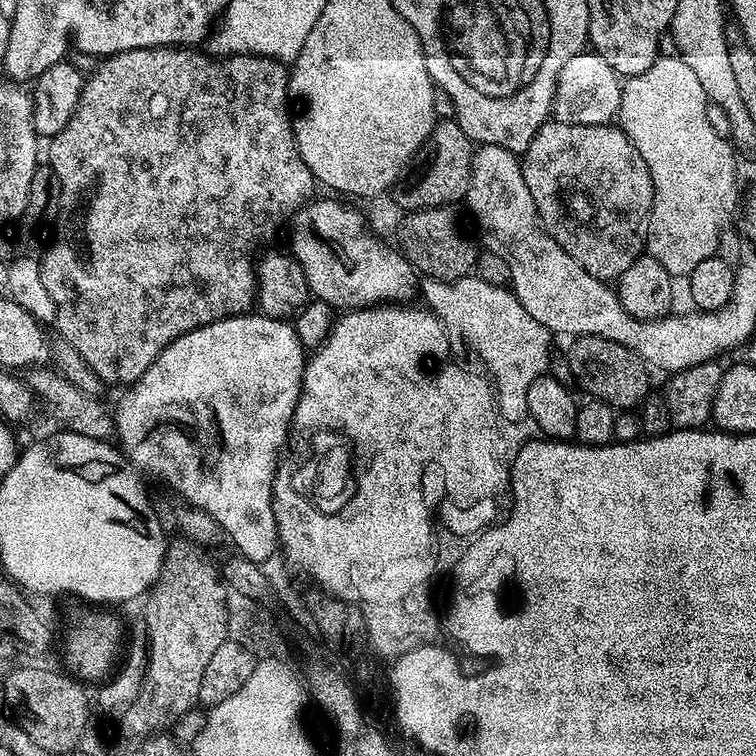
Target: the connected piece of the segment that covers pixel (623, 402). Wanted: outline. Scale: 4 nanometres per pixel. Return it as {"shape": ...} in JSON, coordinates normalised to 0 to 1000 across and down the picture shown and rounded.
{"shape":[[[763,444],[749,463],[757,491],[755,501],[769,508],[779,525],[802,533],[813,542],[836,542],[852,533],[858,522],[857,492],[851,476],[840,471],[828,458],[807,452],[795,444]]]}

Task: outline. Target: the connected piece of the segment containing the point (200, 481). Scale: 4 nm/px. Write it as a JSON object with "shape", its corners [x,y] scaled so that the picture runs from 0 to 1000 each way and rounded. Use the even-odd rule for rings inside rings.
{"shape":[[[319,415],[306,418],[288,426],[278,426],[262,437],[251,437],[241,442],[220,463],[204,474],[204,479],[188,495],[185,503],[180,503],[168,515],[169,519],[151,538],[152,581],[156,593],[173,607],[180,608],[187,618],[196,619],[200,624],[213,624],[233,642],[250,660],[266,667],[265,673],[272,677],[278,685],[283,685],[292,697],[294,705],[300,713],[307,713],[313,720],[316,734],[324,735],[337,746],[348,747],[349,741],[360,735],[360,729],[366,729],[368,710],[365,708],[365,692],[362,690],[362,675],[360,673],[360,639],[365,635],[365,616],[372,612],[370,597],[377,597],[384,582],[386,549],[394,537],[397,511],[402,499],[402,483],[405,480],[405,463],[394,452],[394,442],[390,433],[380,422],[365,422],[348,415]]]}

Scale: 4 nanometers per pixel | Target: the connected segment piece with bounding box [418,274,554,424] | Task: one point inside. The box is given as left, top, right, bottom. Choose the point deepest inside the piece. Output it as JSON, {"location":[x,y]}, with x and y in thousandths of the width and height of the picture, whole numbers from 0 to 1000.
{"location":[683,462]}

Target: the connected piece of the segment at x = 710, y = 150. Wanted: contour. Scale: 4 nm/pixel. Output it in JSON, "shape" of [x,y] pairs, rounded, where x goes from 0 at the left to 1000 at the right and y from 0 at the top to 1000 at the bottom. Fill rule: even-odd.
{"shape":[[[874,73],[865,87],[860,87],[860,93],[824,107],[817,168],[833,183],[839,198],[849,204],[860,225],[865,246],[864,275],[958,275],[958,280],[963,280],[963,275],[976,275],[968,267],[970,192],[947,175],[944,167],[939,167],[939,134],[918,93],[913,93],[913,87],[907,87],[898,73],[888,73]]]}

